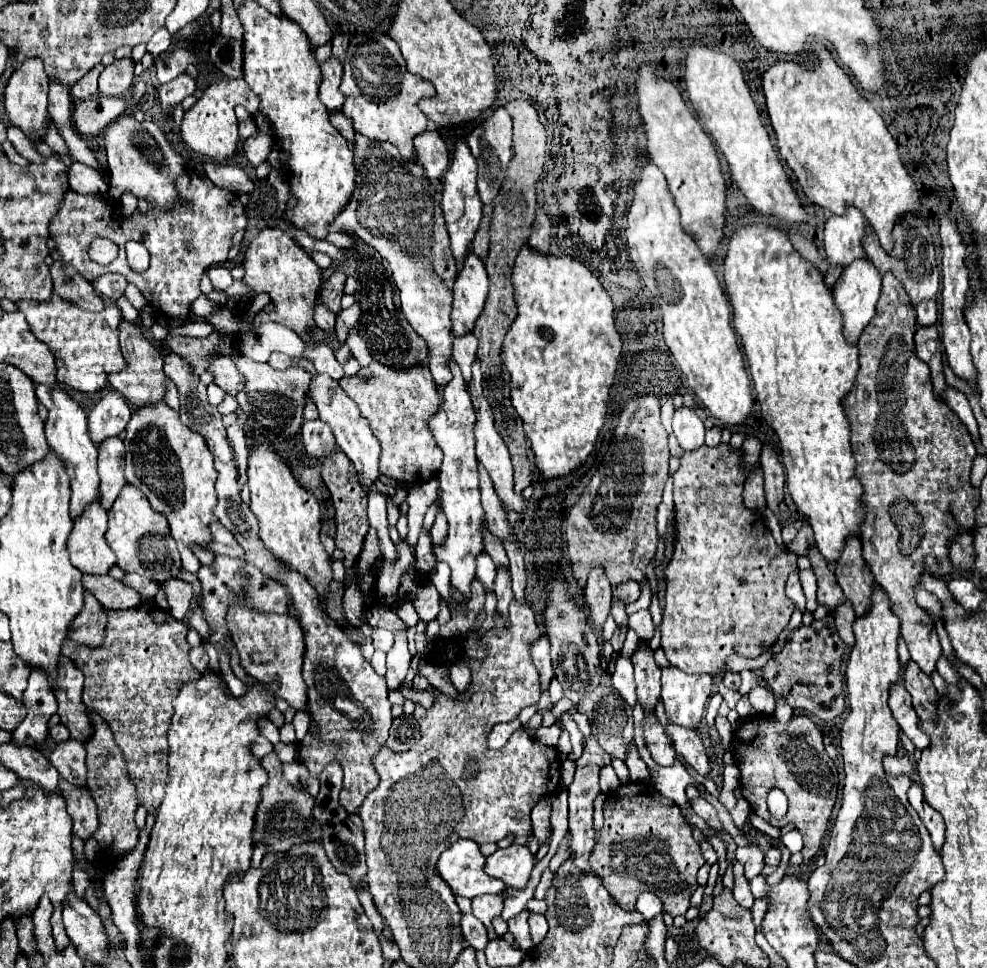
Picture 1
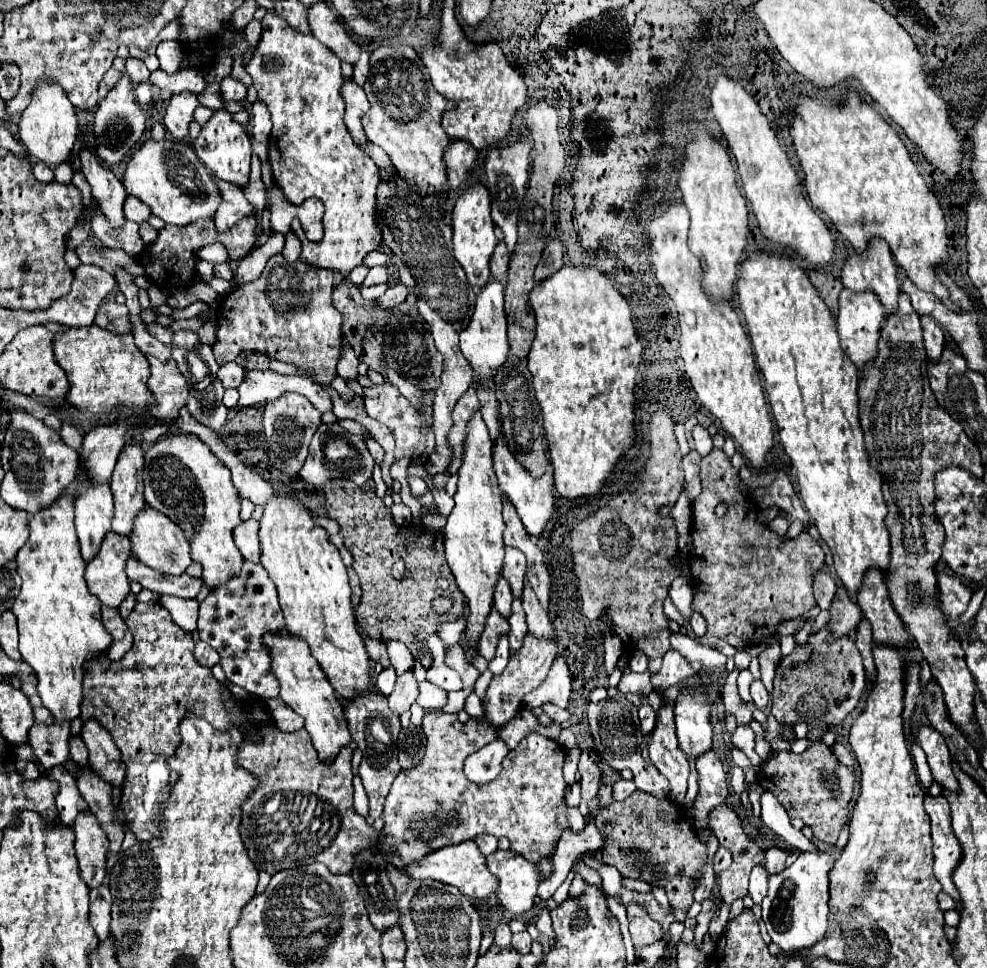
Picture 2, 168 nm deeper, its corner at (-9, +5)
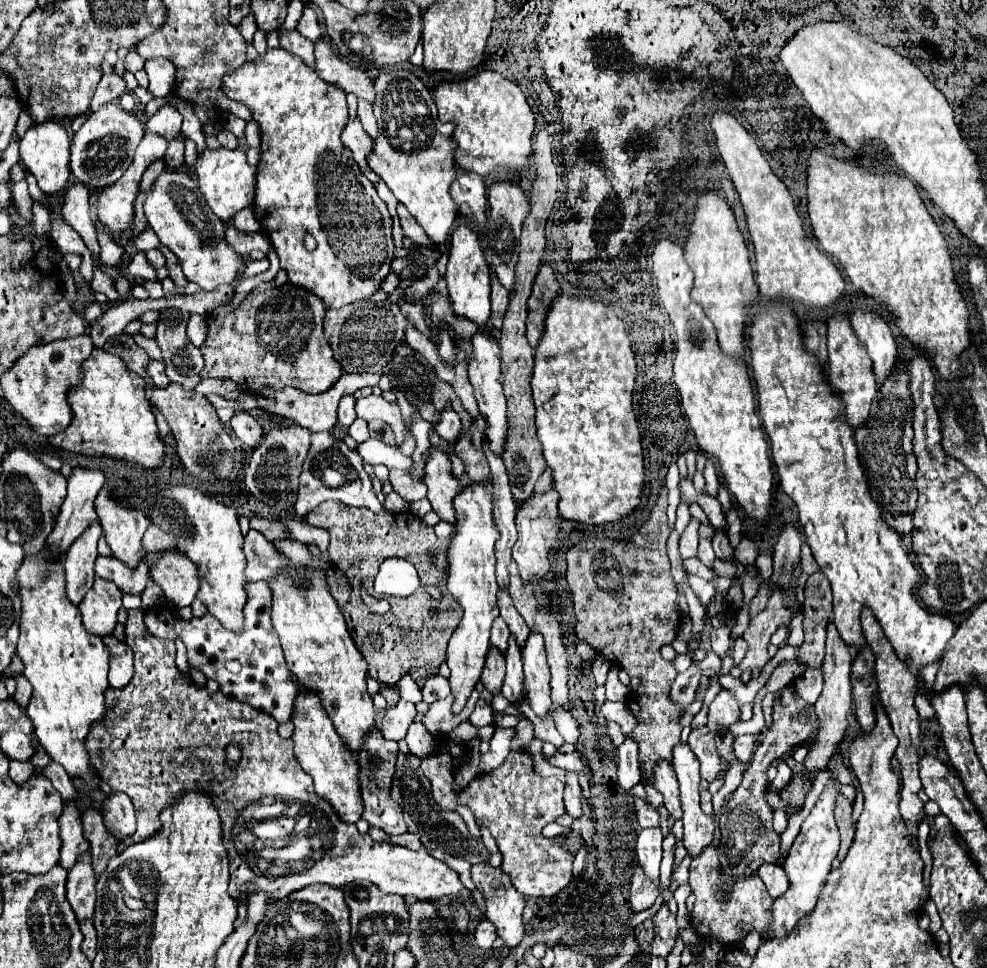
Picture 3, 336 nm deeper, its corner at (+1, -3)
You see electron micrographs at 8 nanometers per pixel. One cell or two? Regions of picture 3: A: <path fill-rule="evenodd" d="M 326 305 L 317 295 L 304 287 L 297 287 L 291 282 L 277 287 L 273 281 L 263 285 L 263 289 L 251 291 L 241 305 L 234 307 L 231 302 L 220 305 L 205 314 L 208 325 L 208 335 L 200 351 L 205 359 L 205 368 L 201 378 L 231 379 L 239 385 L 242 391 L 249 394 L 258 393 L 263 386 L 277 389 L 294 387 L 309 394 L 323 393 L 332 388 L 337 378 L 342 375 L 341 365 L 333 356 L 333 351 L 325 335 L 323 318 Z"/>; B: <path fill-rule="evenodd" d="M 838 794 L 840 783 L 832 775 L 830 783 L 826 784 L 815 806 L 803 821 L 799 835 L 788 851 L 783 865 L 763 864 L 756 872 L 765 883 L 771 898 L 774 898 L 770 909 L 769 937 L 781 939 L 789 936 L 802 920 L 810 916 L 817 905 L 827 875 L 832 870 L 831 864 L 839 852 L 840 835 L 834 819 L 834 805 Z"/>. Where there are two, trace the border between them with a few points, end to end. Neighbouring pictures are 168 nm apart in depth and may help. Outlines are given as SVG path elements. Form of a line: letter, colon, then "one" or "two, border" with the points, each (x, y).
A: one
B: two, border (782, 866), (787, 886), (774, 898)

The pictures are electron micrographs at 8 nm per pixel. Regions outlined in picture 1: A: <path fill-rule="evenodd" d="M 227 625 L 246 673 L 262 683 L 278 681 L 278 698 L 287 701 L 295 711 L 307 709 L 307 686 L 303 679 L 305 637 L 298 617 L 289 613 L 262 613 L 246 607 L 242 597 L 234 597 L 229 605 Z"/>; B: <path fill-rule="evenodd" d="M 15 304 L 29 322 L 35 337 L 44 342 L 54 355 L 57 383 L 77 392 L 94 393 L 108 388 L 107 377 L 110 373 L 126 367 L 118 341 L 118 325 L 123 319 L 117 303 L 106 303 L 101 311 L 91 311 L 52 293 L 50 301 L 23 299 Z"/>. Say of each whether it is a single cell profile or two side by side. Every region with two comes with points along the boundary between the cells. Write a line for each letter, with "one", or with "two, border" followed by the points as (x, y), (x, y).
A: one
B: one

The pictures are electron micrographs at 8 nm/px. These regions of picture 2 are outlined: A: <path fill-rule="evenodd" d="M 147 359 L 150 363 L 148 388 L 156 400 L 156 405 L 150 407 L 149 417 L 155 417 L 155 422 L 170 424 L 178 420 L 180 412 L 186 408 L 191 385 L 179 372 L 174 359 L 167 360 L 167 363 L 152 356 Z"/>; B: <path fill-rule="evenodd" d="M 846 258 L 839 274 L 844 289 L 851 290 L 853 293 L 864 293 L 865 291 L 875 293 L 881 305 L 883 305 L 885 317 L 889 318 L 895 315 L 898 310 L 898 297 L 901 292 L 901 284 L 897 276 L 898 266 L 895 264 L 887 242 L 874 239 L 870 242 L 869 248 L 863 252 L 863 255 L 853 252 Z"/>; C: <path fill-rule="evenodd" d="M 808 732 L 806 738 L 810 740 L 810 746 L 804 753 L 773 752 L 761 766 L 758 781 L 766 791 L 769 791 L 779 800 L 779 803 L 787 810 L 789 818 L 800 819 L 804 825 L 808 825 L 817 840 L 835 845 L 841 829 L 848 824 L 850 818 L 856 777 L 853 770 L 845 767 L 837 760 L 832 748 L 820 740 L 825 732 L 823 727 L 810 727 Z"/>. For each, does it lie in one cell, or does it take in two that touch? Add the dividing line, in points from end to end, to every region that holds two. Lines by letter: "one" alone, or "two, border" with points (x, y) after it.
A: one
B: one
C: one

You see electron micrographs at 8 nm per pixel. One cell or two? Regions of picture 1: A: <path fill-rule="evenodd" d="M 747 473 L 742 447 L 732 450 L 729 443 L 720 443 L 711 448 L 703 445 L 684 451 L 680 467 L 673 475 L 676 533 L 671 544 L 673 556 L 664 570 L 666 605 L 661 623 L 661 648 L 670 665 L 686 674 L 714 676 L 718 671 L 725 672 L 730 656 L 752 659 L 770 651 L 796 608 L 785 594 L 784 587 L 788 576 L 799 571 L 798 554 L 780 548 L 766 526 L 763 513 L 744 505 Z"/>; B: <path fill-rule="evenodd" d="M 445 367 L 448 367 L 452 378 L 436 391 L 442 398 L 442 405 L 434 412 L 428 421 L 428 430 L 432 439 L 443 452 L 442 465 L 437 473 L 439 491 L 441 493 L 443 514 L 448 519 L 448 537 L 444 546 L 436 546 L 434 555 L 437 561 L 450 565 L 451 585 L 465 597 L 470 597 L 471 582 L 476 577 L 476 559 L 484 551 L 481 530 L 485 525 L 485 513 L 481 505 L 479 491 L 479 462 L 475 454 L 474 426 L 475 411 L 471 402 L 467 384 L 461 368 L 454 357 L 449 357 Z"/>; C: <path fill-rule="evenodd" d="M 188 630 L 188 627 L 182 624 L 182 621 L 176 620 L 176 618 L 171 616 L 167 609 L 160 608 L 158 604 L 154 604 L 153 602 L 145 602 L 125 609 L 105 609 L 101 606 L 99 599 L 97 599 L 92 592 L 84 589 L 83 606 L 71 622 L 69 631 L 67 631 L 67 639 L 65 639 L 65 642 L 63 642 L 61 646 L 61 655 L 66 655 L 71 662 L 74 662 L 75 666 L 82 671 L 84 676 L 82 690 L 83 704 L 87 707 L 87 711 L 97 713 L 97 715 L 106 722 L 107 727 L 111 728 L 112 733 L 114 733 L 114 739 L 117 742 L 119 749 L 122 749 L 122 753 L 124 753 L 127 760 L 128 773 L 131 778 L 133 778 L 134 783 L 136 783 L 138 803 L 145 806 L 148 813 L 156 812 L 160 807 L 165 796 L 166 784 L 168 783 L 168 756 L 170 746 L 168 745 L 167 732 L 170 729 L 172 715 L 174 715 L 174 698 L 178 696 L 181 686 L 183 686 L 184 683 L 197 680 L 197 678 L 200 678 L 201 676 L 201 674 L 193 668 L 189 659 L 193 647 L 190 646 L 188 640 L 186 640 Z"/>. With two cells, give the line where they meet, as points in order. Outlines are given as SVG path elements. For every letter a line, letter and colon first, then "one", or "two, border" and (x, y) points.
A: one
B: one
C: two, border (105, 609), (104, 637), (99, 645), (91, 647), (67, 639)

